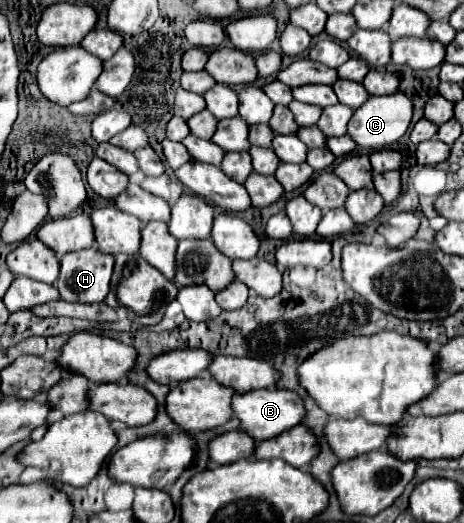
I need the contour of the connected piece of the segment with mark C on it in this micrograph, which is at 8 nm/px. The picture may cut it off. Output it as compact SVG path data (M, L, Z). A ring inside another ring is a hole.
M402 92L390 96L370 96L368 102L364 102L358 110L354 110L354 116L348 124L348 134L360 148L378 150L394 144L400 136L404 136L410 126L410 120L412 120L412 100Z

